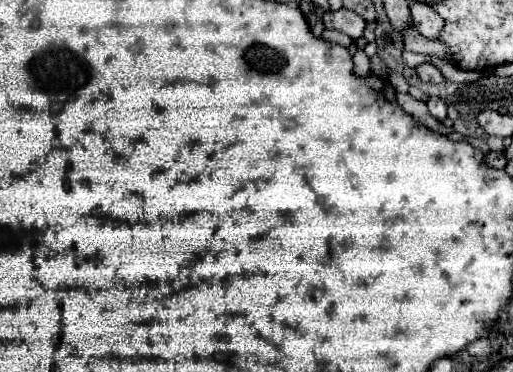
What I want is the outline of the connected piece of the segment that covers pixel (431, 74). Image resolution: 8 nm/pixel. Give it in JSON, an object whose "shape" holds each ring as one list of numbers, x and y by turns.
{"shape":[[419,65,419,67,417,67,417,75,419,75,423,81,435,83,435,85,445,81,443,75,441,75,441,71,439,71,435,65]]}

